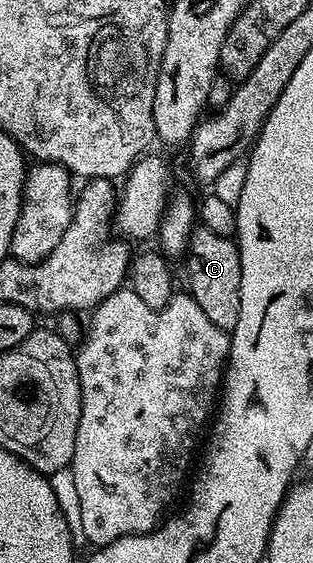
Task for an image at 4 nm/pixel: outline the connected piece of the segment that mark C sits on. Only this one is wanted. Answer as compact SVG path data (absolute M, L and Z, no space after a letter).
M203 226L192 229L192 236L188 240L188 288L187 291L202 306L206 318L214 322L226 333L238 326L238 318L242 310L240 287L242 286L242 262L237 241L231 236L214 234L214 230Z

